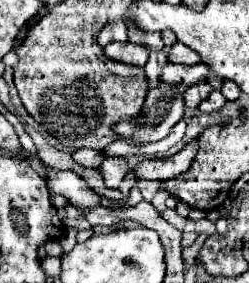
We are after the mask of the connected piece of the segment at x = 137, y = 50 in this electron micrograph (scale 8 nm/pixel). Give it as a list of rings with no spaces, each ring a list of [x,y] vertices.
[[[111,42],[105,46],[105,54],[113,60],[133,64],[133,66],[145,66],[147,62],[147,48],[133,44],[133,42]]]

